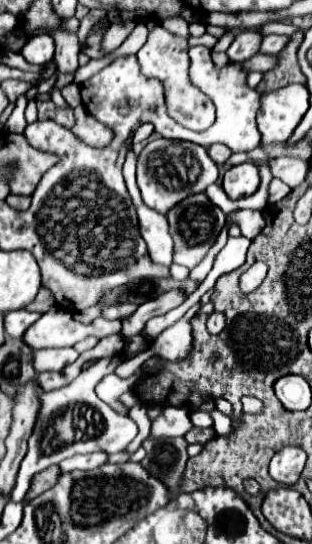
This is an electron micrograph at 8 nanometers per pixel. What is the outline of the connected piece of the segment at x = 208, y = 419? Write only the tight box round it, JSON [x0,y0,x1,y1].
[191,409,213,427]

